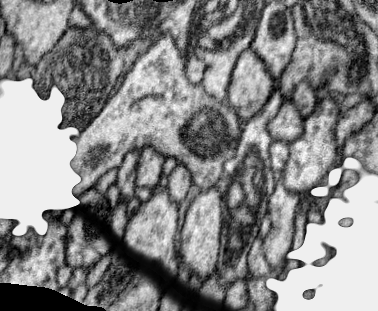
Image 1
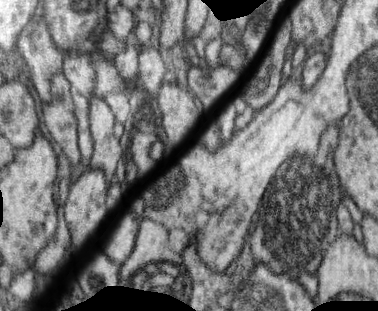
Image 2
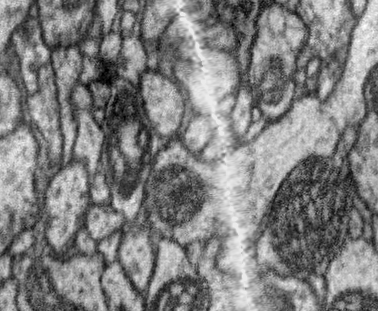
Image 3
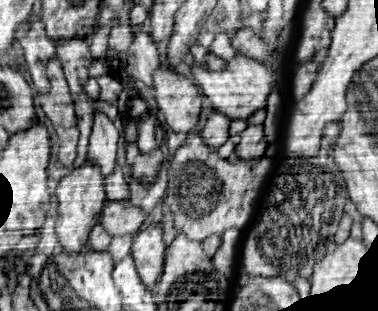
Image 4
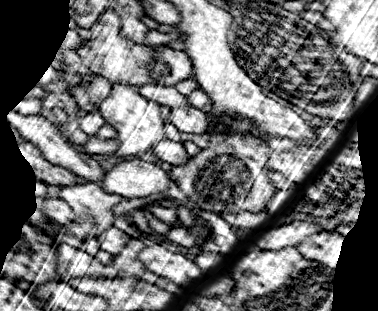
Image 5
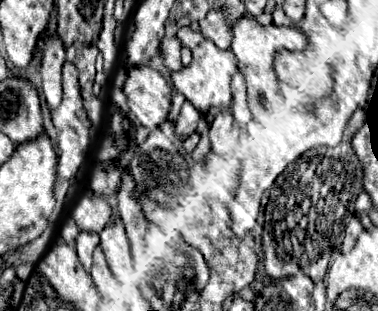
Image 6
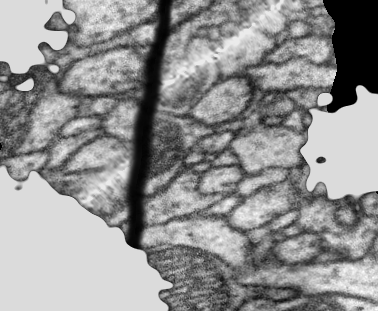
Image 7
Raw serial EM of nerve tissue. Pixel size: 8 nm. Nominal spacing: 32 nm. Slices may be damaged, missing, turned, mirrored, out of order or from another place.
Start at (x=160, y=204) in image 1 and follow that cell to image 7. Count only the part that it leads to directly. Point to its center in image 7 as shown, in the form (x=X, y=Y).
(x=260, y=148)

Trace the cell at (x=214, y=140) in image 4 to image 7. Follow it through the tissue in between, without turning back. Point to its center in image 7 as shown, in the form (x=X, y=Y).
(x=216, y=143)

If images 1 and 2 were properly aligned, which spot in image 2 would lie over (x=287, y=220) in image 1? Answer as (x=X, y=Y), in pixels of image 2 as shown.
(x=96, y=142)

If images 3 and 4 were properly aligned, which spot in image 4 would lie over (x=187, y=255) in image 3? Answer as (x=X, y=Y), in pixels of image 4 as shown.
(x=201, y=253)

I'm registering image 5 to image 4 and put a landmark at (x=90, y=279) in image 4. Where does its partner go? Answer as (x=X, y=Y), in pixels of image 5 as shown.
(x=263, y=275)

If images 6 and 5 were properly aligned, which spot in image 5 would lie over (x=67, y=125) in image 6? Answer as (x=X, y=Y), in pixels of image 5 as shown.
(x=131, y=297)

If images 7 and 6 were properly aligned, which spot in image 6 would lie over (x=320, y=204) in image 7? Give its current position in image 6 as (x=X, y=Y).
(x=278, y=54)

